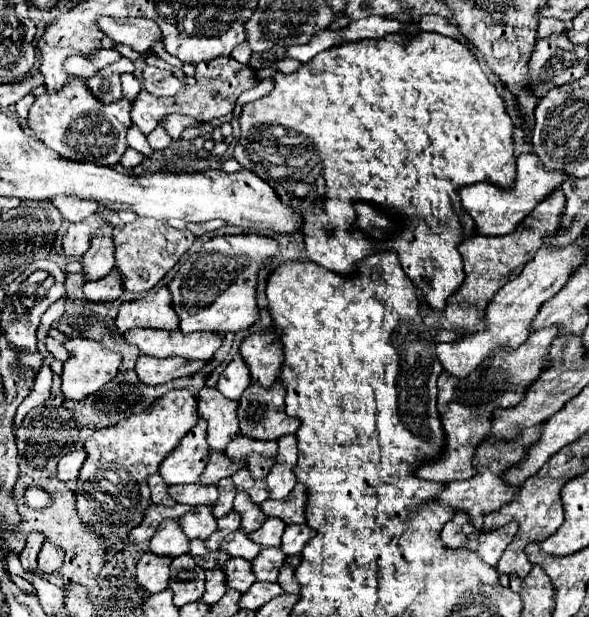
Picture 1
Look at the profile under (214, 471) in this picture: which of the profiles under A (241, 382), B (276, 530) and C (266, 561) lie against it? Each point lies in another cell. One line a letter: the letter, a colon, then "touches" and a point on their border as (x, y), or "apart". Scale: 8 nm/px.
A: apart
B: apart
C: apart

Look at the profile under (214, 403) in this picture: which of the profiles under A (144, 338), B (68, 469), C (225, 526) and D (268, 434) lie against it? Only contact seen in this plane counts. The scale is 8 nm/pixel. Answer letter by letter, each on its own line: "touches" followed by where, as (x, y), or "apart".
A: apart
B: apart
C: apart
D: touches (237, 417)

